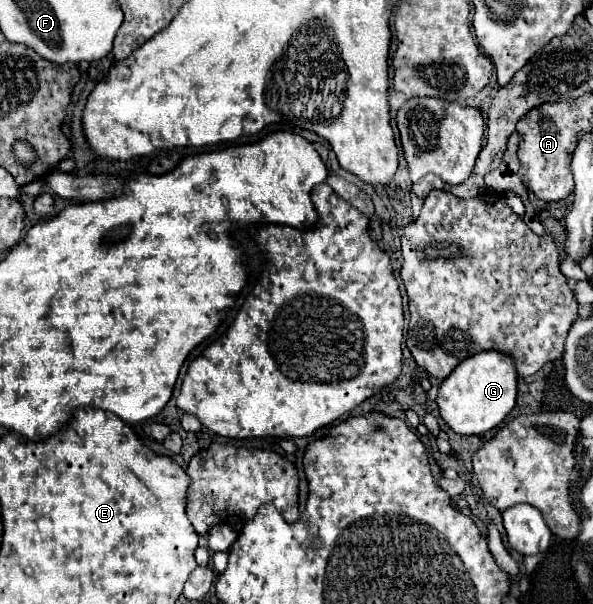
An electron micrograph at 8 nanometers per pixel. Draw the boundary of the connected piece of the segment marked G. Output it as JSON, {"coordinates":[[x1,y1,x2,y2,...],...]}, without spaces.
{"coordinates":[[485,350,463,360,441,384,437,406,441,418,449,424,451,430,463,436,483,434,491,428,497,428,505,416,513,410,517,396,517,370,509,354,499,354,497,350]]}

